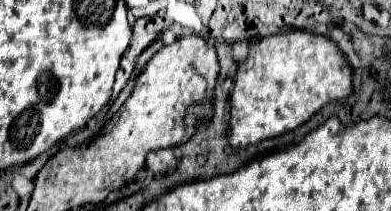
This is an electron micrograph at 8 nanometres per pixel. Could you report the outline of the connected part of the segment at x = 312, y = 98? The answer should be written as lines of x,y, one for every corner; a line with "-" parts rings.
285,30
273,36
265,36
251,44
247,60
239,64
235,88
231,92
233,108
229,120
229,144
233,148
243,148
267,138
281,136
307,122
325,104
347,100
351,94
353,94
353,68
349,66
343,52
329,36
303,30

